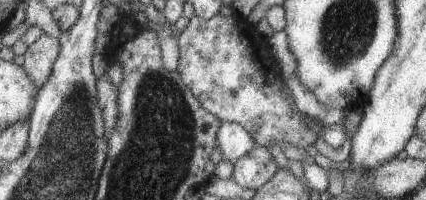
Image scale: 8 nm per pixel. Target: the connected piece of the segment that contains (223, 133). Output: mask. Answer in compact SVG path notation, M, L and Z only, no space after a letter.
M223 122L217 133L217 142L223 153L223 158L234 162L248 150L257 146L256 140L236 122Z

